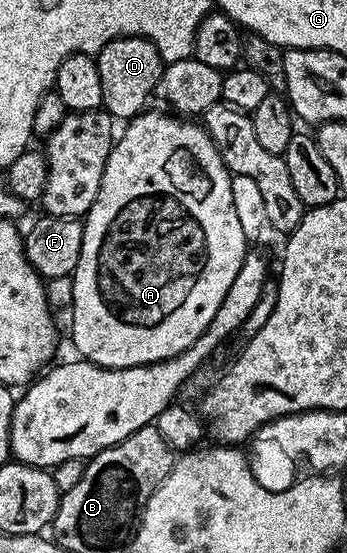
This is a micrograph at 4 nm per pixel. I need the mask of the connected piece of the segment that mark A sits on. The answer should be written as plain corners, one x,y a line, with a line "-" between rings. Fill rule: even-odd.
147,108
129,119
123,125
126,126
123,130
121,127
114,147
110,150
108,164
104,164
100,192
96,192
96,200
84,216
84,244
80,244
80,260
76,260
76,268
72,275
74,287
72,304
68,311
70,338
78,349
79,359
104,368
132,368
163,362
175,358
180,352
196,344
196,340
200,340
200,336
212,324
212,316
216,316
224,296
228,296
228,288
232,288
232,280
236,280
236,272
240,272
240,264
244,264
244,256
248,253
248,241
243,229
240,228
235,205
232,204
232,175
224,164
216,144
208,136
205,126
197,121
187,120
170,112
165,113
161,114
158,110

